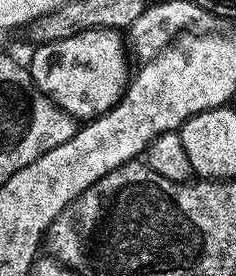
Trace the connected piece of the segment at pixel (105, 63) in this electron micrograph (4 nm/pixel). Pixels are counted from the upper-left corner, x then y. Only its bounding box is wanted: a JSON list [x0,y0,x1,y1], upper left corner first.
[27,29,131,121]

